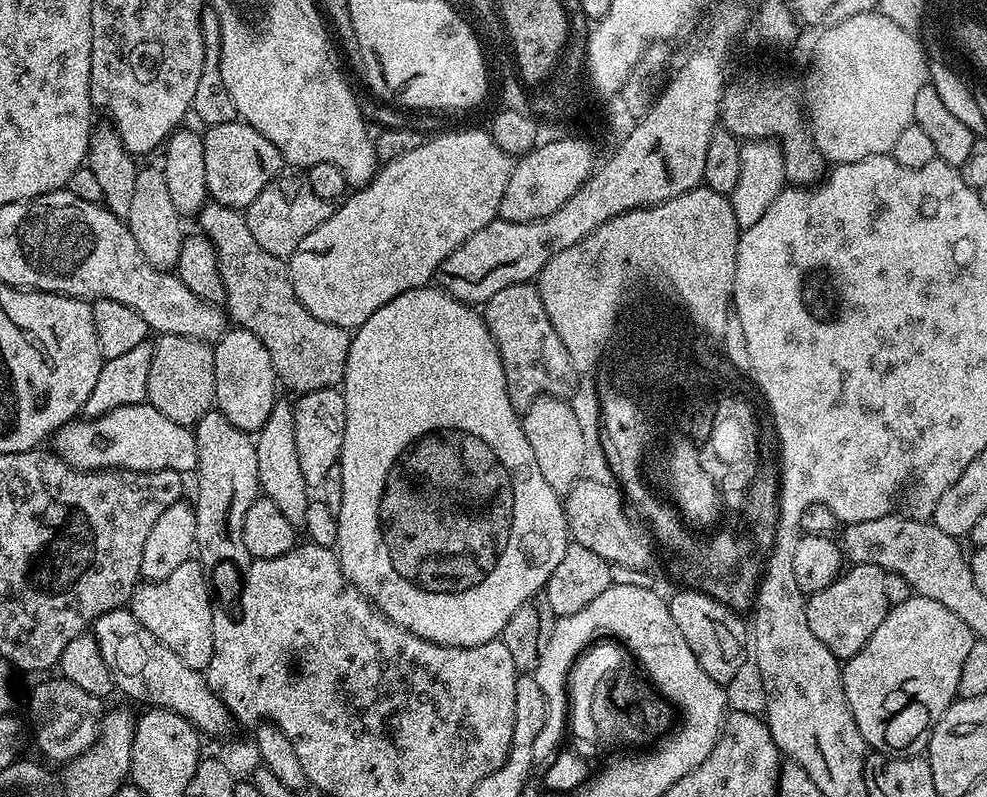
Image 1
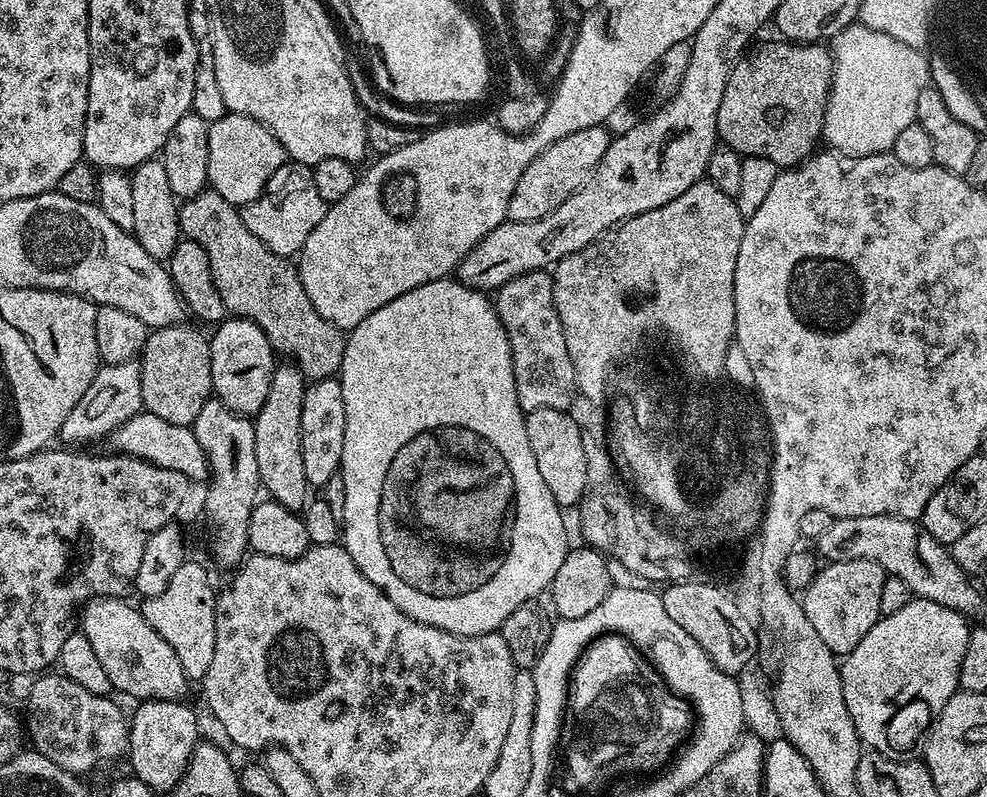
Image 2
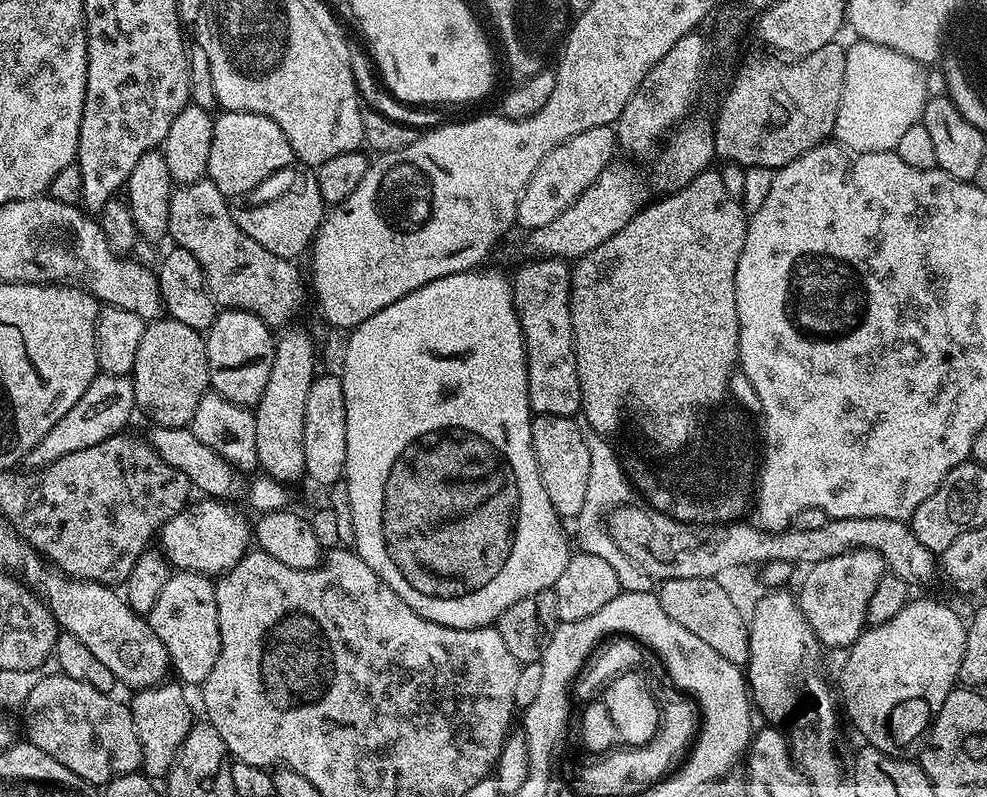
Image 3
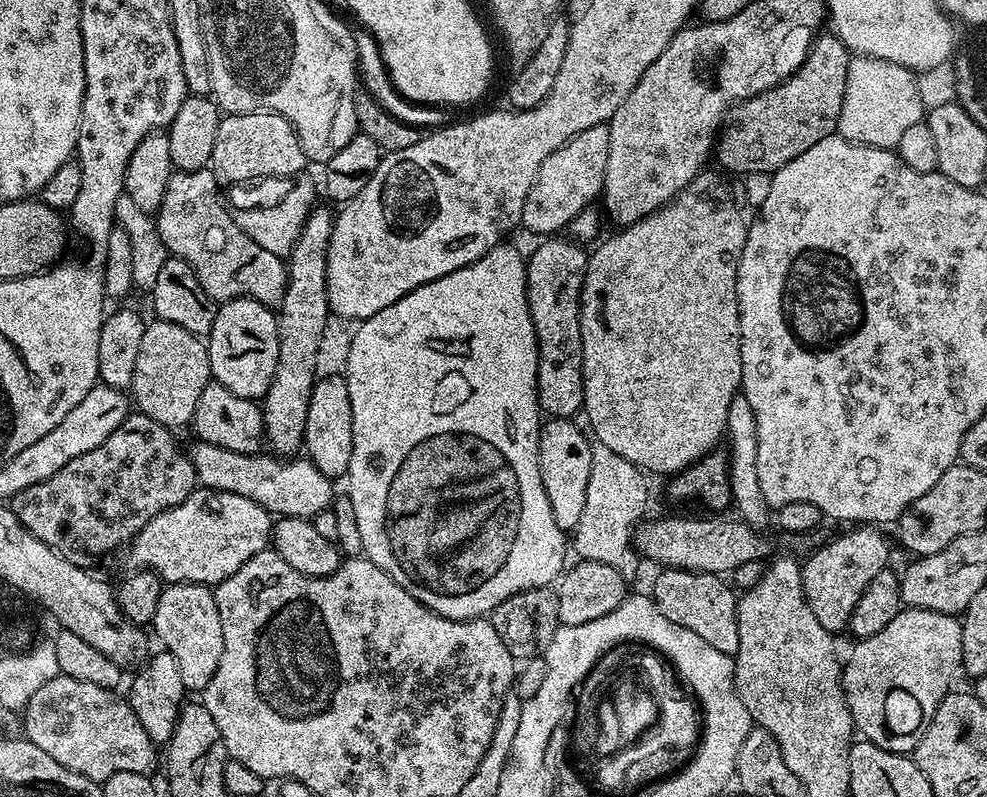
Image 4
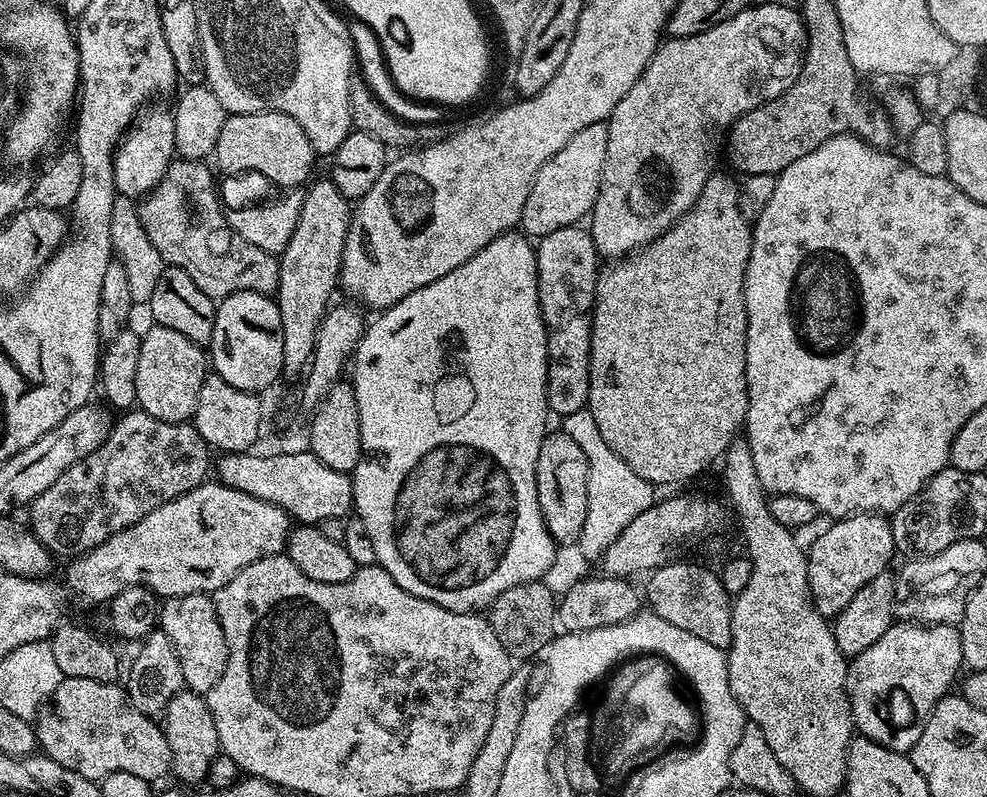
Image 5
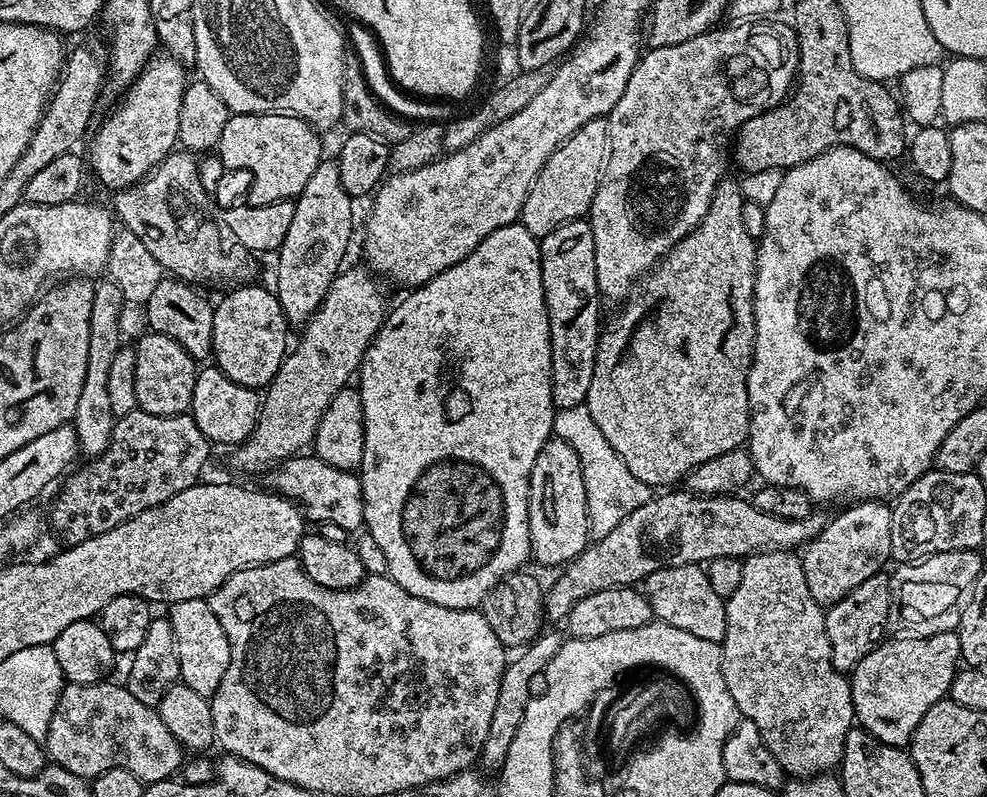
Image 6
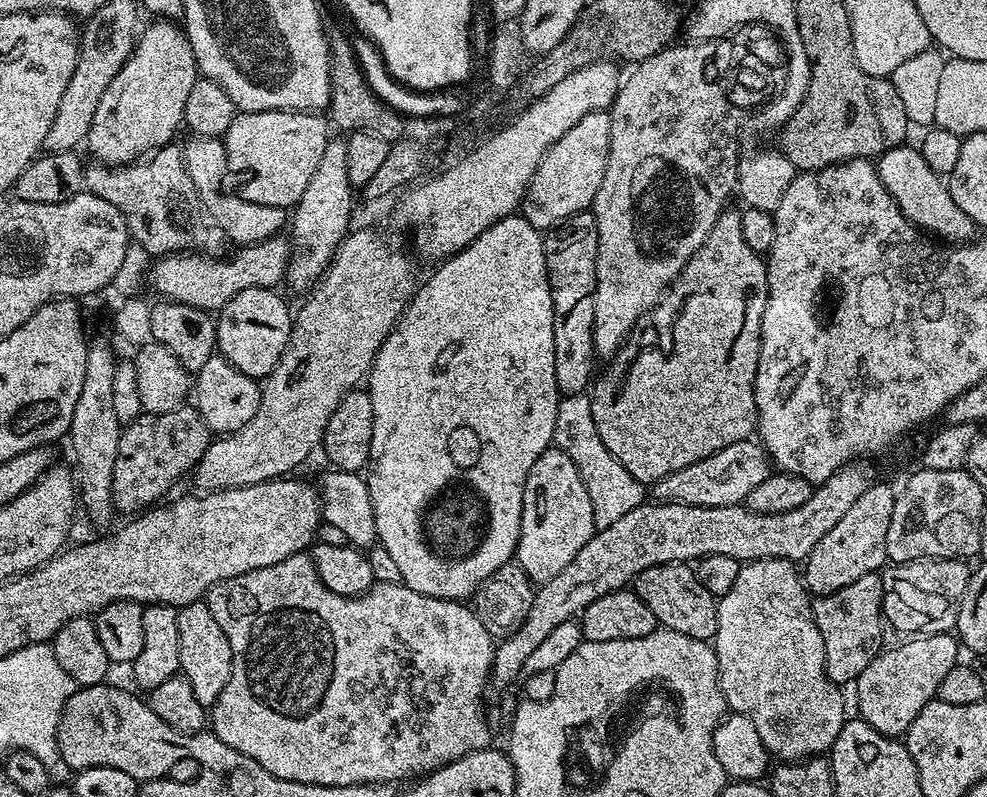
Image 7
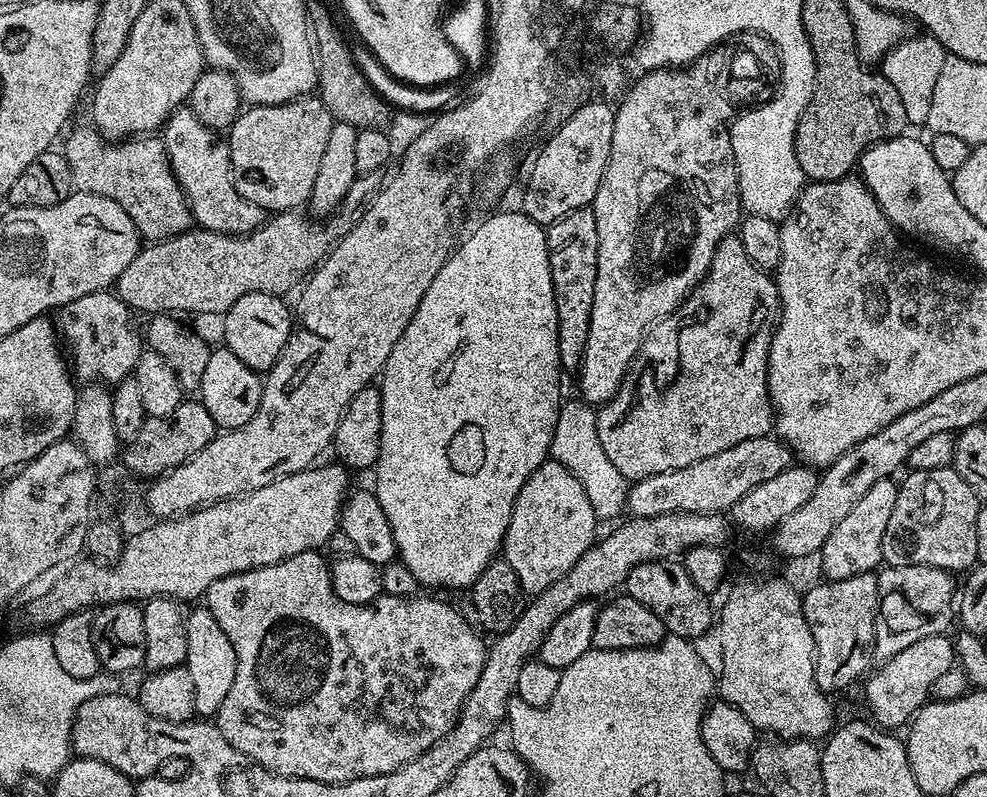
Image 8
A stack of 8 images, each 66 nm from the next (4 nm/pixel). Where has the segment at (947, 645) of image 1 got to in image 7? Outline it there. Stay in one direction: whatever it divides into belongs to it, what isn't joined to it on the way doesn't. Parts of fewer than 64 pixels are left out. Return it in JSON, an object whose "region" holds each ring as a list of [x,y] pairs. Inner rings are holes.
{"region":[[[933,632],[905,640],[908,641],[897,648],[885,647],[854,681],[856,704],[860,707],[859,719],[874,726],[874,730],[884,736],[893,738],[903,737],[907,733],[914,718],[922,714],[922,706],[936,699],[936,691],[938,686],[942,686],[942,678],[946,678],[946,674],[958,662],[958,640],[955,635]]]}

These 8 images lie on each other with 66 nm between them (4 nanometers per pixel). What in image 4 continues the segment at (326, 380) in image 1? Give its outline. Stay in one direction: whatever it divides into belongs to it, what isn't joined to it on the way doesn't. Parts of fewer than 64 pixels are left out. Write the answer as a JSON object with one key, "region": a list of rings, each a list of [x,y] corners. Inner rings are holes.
{"region":[[[211,167],[199,168],[193,172],[173,171],[166,194],[162,198],[162,206],[154,214],[156,230],[162,242],[171,255],[182,258],[192,267],[198,282],[210,294],[210,298],[217,302],[226,300],[240,300],[249,296],[269,306],[278,306],[284,297],[288,285],[288,266],[278,254],[270,254],[250,234],[243,232],[234,222],[230,208],[220,201],[221,185],[216,183],[216,176]]]}

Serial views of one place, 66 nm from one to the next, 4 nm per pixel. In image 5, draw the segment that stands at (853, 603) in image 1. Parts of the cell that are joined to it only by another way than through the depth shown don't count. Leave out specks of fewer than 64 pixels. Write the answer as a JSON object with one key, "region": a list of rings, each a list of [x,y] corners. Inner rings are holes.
{"region":[[[858,512],[854,516],[844,516],[837,519],[812,545],[807,545],[806,555],[808,558],[808,585],[814,606],[826,618],[834,618],[846,605],[854,599],[854,594],[870,582],[870,578],[878,578],[878,574],[889,571],[892,556],[897,555],[892,522],[887,515],[875,512]]]}

